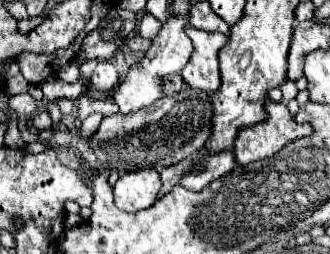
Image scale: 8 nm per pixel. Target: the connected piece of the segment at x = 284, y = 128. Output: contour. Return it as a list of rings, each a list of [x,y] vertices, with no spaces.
[[[267,102],[265,110],[269,118],[263,124],[241,130],[235,140],[233,154],[243,166],[255,160],[265,160],[267,156],[271,158],[289,142],[313,134],[311,124],[297,124],[283,102]]]

